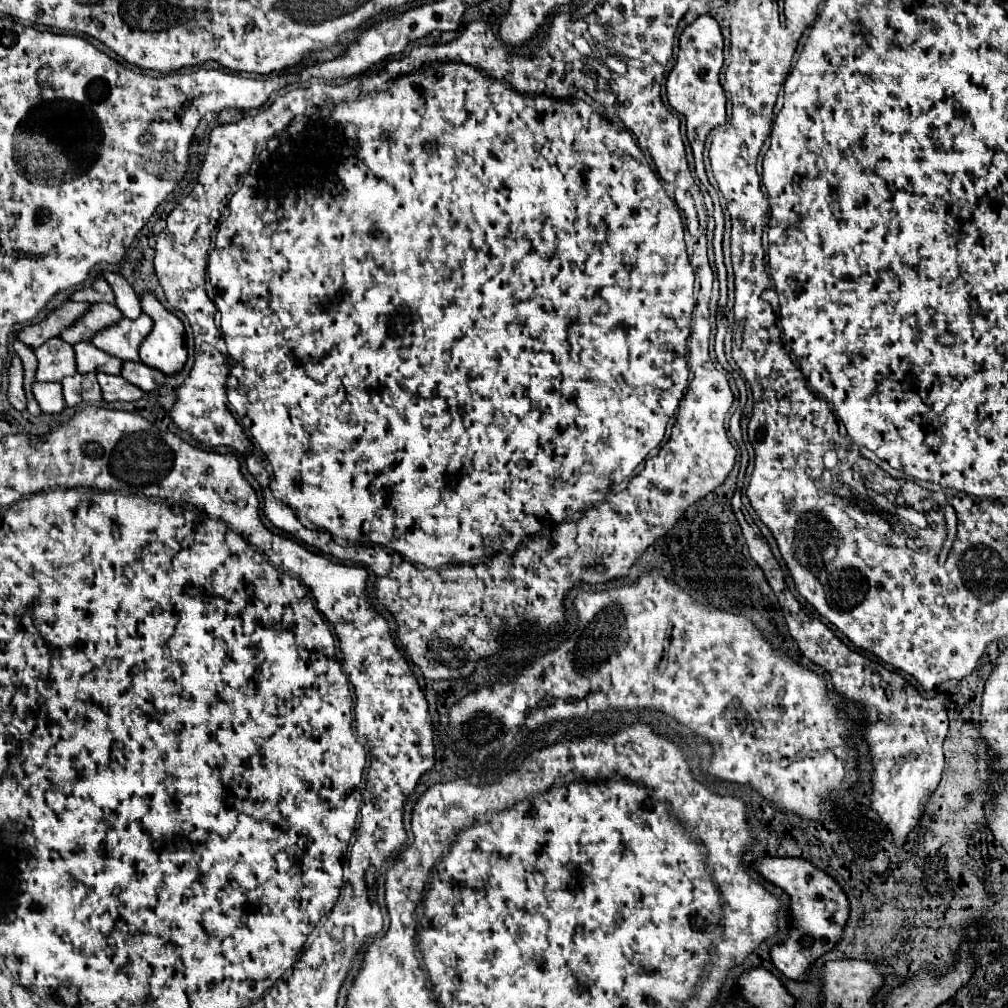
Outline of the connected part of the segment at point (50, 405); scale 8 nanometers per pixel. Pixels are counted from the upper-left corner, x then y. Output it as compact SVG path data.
M34 382L32 390L34 390L34 396L44 414L60 414L64 410L60 382Z

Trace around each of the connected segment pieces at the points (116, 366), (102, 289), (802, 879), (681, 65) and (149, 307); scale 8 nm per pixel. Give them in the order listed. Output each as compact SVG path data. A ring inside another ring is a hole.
M80 342L74 346L76 352L76 368L82 374L88 372L104 372L104 374L114 374L118 376L122 372L122 360L94 348L90 342Z
M100 276L92 286L74 292L74 294L70 296L70 300L76 300L76 302L88 302L88 304L98 304L98 302L116 304L114 294L112 294L112 288L108 286L108 282L106 282L102 276Z
M764 856L754 860L752 868L770 884L782 888L788 894L792 924L786 940L770 948L770 958L786 978L804 980L808 964L824 952L832 950L834 942L838 940L838 934L842 934L842 926L848 918L846 896L842 894L842 890L838 890L838 884L828 874L822 874L822 870L810 866L810 862L800 858Z
M701 15L692 24L688 24L684 32L680 34L680 52L676 58L676 66L672 68L668 76L666 90L668 90L670 106L676 112L686 116L686 130L688 130L688 140L690 140L694 160L696 160L696 174L706 188L710 186L710 182L706 178L706 170L702 162L704 140L712 128L726 122L726 97L718 78L722 64L724 64L724 54L722 54L720 26L713 17Z
M152 294L140 296L142 310L154 320L152 332L140 346L140 360L146 366L174 376L186 364L186 346L184 346L184 326L180 318L168 312Z

